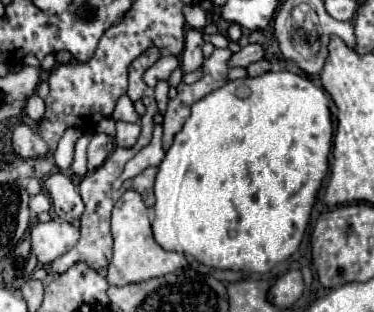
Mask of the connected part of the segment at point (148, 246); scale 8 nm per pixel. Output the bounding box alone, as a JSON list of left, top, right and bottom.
[107,191,187,287]

